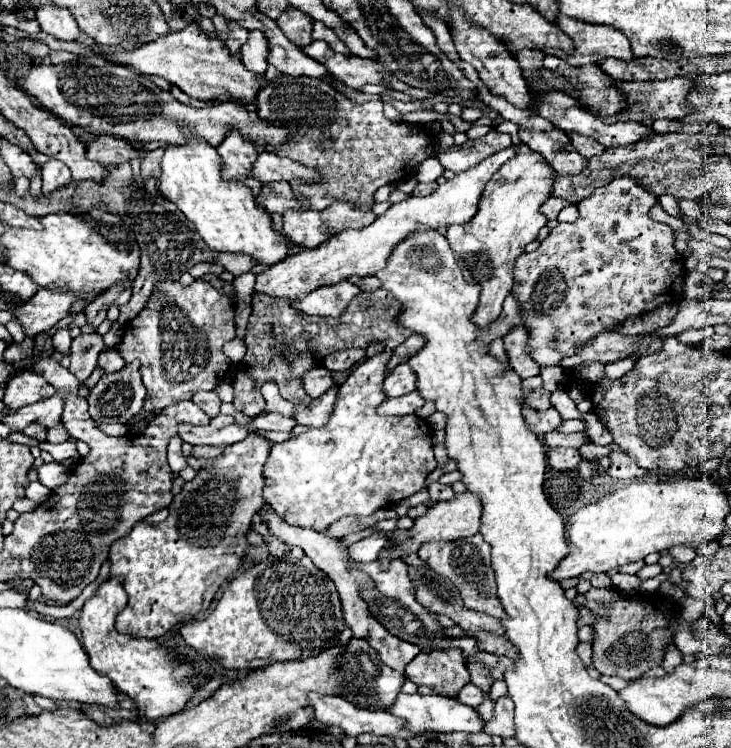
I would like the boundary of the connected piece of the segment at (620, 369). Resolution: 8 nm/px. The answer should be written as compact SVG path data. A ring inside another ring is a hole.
M628 357L613 363L609 363L605 366L606 377L608 379L620 378L623 376L623 374L631 370L635 363L636 359L634 357Z

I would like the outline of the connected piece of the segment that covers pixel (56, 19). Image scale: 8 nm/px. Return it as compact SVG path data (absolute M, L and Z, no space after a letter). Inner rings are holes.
M51 2L41 4L37 8L35 20L39 22L43 32L47 32L59 40L75 40L81 36L81 30L79 30L75 18L71 16L71 12L67 8L55 6Z

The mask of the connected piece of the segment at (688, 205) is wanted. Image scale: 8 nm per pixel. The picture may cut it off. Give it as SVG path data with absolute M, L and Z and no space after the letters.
M679 200L679 206L681 206L681 212L689 218L703 218L703 210L699 208L699 204L695 200Z

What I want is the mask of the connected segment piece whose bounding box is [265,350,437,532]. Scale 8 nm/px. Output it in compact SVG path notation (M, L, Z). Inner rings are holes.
M381 352L373 358L361 362L341 384L339 398L329 422L323 428L313 428L297 438L275 444L267 458L265 478L273 484L265 486L269 504L285 518L287 524L313 528L325 532L333 522L343 516L369 516L375 510L397 504L403 498L413 496L425 484L425 478L435 470L437 462L433 458L431 438L433 432L429 424L419 416L377 416L375 406L385 400L381 384L385 380L385 364L391 352Z

